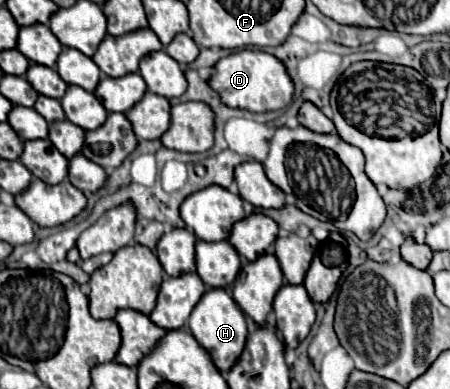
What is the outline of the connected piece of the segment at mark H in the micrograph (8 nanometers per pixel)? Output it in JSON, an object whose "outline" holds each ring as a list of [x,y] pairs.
{"outline":[[[208,289],[198,305],[194,307],[190,319],[188,319],[188,329],[192,335],[198,339],[198,343],[208,349],[212,355],[214,365],[226,373],[232,369],[232,365],[238,361],[244,345],[246,345],[246,315],[242,309],[232,301],[232,295],[226,289]]]}

